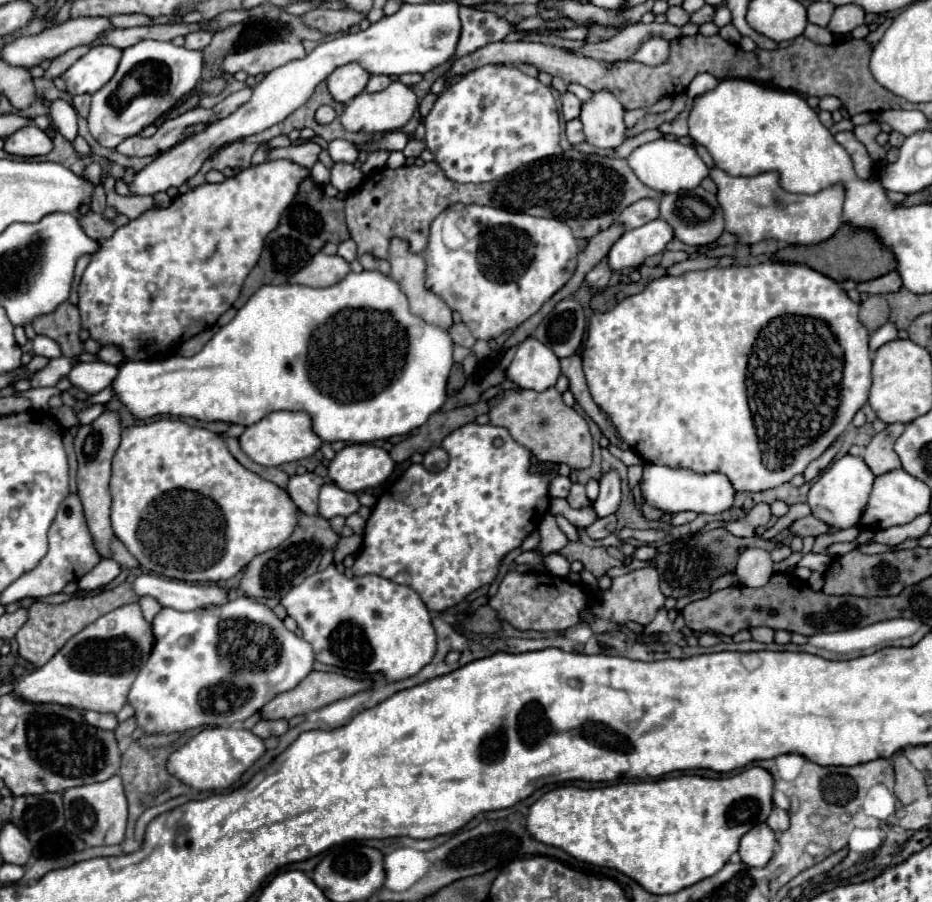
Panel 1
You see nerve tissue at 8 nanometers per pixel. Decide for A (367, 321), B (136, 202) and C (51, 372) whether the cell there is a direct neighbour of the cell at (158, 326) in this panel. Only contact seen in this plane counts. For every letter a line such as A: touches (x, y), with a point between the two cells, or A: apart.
A: touches (150, 359)
B: touches (143, 212)
C: apart

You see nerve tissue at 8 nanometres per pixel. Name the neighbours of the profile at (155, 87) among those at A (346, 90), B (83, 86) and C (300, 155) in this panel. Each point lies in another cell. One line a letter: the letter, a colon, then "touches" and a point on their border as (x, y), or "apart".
A: apart
B: touches (112, 75)
C: apart

